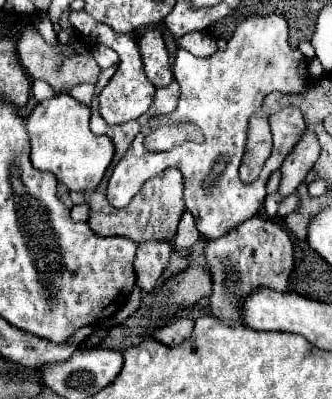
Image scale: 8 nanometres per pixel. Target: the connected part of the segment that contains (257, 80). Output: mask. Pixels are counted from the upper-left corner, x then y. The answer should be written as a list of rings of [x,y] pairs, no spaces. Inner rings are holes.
[[[266,16],[266,22],[254,22],[250,30],[238,30],[238,34],[228,40],[226,50],[218,50],[208,58],[198,58],[184,48],[176,50],[172,70],[176,82],[180,84],[178,108],[168,116],[150,118],[148,124],[140,128],[138,136],[134,138],[122,160],[116,164],[106,192],[108,202],[114,208],[124,208],[150,178],[164,174],[164,170],[168,168],[178,168],[182,172],[184,208],[194,216],[196,228],[206,240],[222,238],[264,208],[266,182],[270,174],[282,166],[284,158],[294,150],[306,130],[302,112],[294,106],[282,108],[280,112],[272,114],[272,154],[266,160],[256,182],[244,184],[240,180],[238,166],[246,148],[248,122],[258,110],[262,110],[264,98],[270,92],[294,94],[304,92],[306,88],[306,58],[298,50],[290,50],[290,46],[282,42],[282,22],[284,20],[280,16]],[[182,120],[190,120],[202,130],[204,140],[200,144],[186,142],[170,152],[146,152],[144,138],[156,124],[170,124]]]

